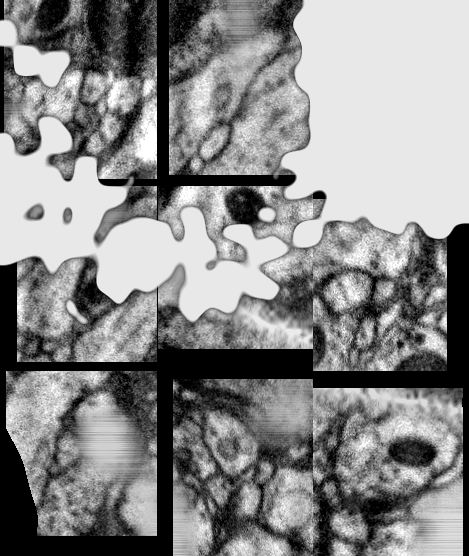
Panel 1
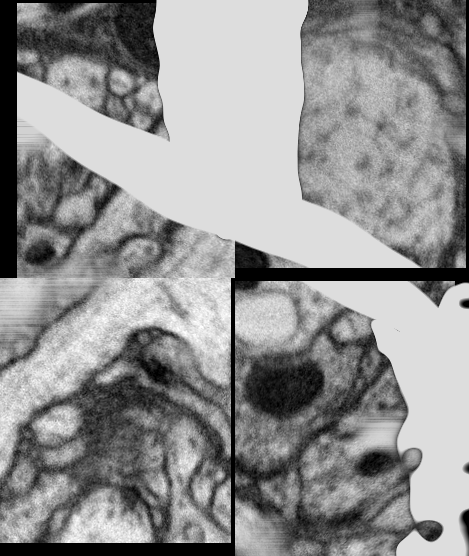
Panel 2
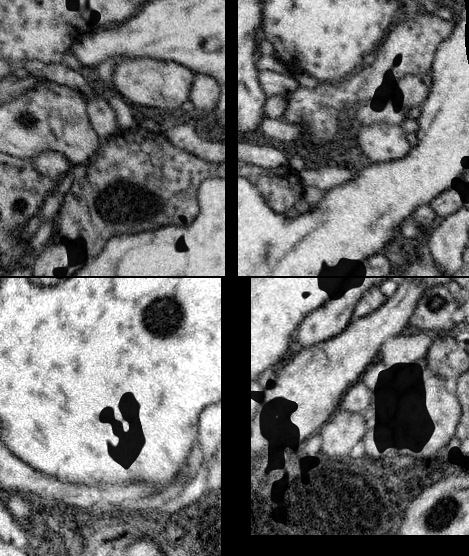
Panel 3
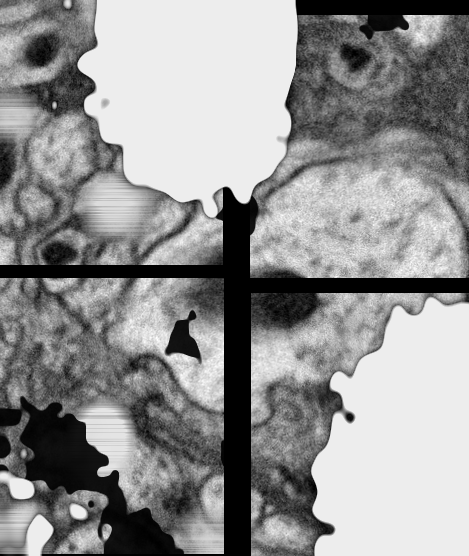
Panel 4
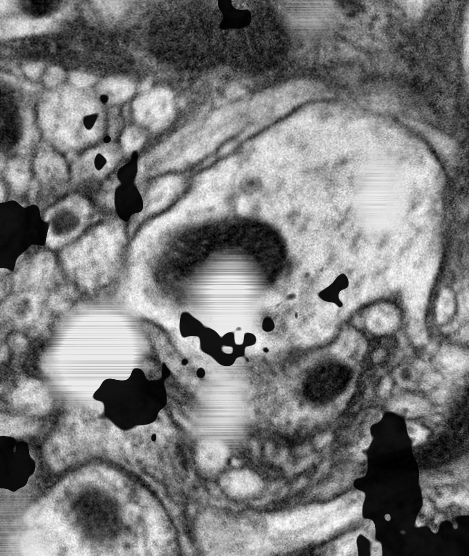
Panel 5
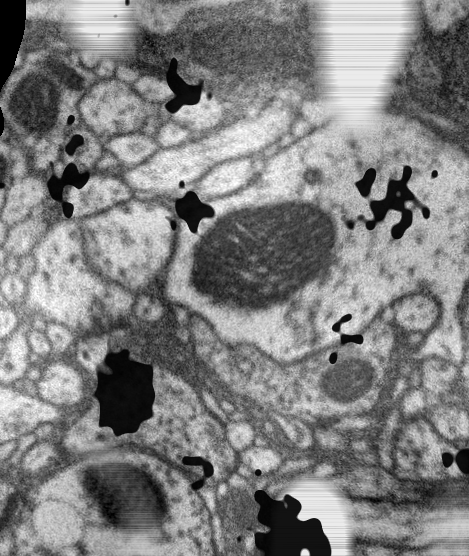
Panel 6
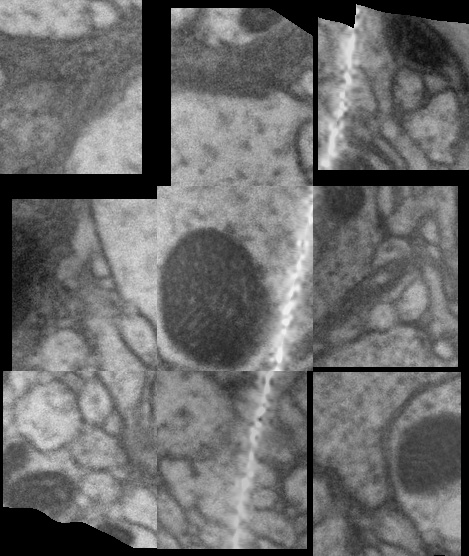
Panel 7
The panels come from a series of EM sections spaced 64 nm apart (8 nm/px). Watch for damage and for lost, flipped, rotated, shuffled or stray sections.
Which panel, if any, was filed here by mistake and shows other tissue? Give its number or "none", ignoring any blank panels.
none

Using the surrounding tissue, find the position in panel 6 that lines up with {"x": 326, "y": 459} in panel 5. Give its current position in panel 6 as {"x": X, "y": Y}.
{"x": 355, "y": 457}

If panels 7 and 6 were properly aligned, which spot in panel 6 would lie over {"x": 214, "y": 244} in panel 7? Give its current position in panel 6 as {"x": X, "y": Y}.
{"x": 319, "y": 247}

